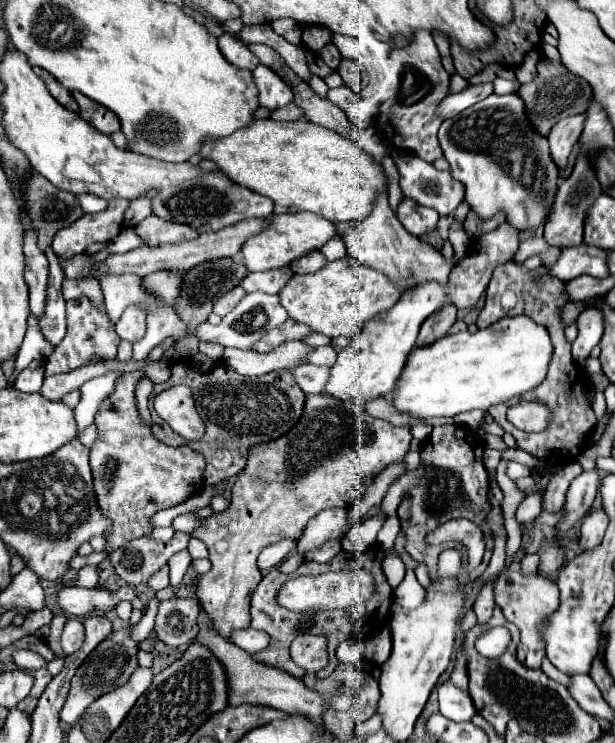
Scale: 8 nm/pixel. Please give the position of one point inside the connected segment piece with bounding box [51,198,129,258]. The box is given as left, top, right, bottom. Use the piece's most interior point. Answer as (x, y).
(103, 227)

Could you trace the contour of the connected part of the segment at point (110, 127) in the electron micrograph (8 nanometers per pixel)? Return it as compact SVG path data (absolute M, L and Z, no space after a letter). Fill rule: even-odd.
M71 92L73 94L73 98L77 100L77 104L79 104L79 114L89 122L89 124L93 124L99 132L103 132L103 134L113 134L113 132L117 132L119 130L119 118L111 112L111 110L107 110L105 106L99 106L97 102L93 102L91 98L87 98L87 96L83 96L83 94L79 94L79 92Z

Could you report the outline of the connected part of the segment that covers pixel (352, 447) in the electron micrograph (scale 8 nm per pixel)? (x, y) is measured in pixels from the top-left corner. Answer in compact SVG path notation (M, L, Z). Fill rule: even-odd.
M309 394L299 424L287 436L253 446L249 450L247 466L235 480L235 494L231 498L229 510L223 514L213 514L199 530L193 532L195 538L205 542L209 560L213 564L213 568L197 582L197 598L219 634L229 638L231 630L249 628L249 598L261 580L261 572L255 566L259 552L283 538L297 540L307 522L325 508L351 508L355 502L361 502L367 490L365 478L373 478L389 464L403 460L411 438L413 436L407 426L393 426L387 420L367 416L351 406L351 402L343 402L325 394ZM361 422L365 422L371 432L361 432Z

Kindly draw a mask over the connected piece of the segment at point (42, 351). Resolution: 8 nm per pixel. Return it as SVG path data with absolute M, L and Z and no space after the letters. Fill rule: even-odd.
M29 312L27 334L25 334L25 340L19 348L19 354L17 354L15 361L15 371L9 378L7 386L13 387L18 374L31 364L31 360L43 360L49 356L51 350L53 350L53 346L43 338L43 334L39 332L39 326L35 324L35 316Z

